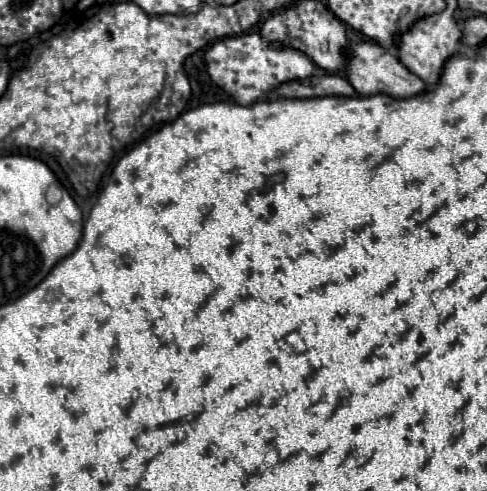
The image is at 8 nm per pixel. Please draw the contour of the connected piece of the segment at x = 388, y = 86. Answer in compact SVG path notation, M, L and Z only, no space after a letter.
M363 42L363 44L349 44L349 64L347 64L347 80L353 84L353 88L361 96L373 96L373 94L387 94L391 98L411 98L417 94L423 94L427 90L427 84L419 80L407 66L397 58L393 50L387 50L375 42Z

